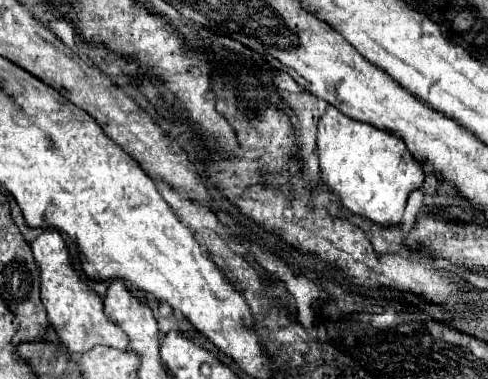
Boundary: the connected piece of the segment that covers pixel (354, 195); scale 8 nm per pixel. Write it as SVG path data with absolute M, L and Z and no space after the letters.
M327 107L319 121L317 155L321 181L339 199L339 205L371 223L399 225L407 197L423 183L423 165L411 157L405 143L393 133L349 119L335 107Z

